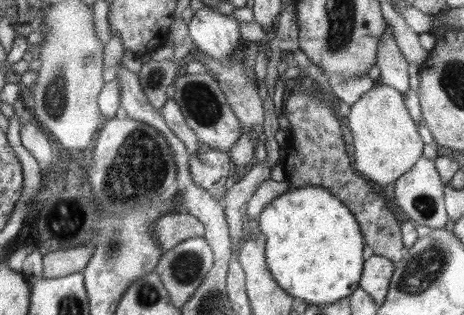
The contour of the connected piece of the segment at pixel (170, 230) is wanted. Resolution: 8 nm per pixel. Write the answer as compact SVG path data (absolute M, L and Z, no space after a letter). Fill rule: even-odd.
M184 211L164 214L151 227L151 235L159 243L162 252L170 250L182 240L204 235L203 223Z

